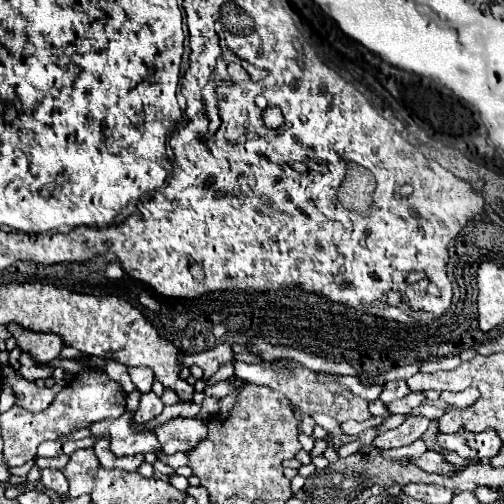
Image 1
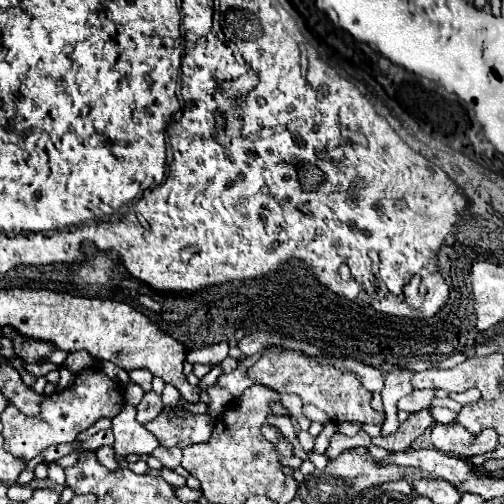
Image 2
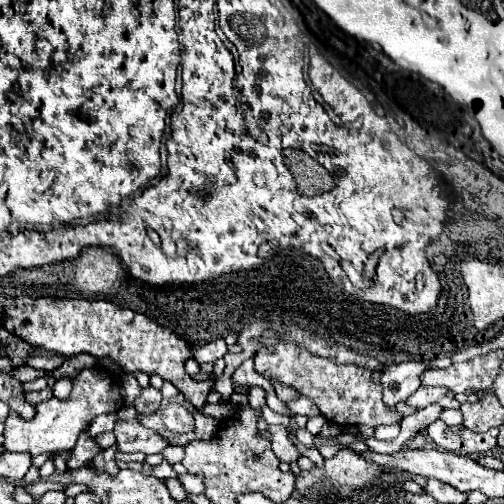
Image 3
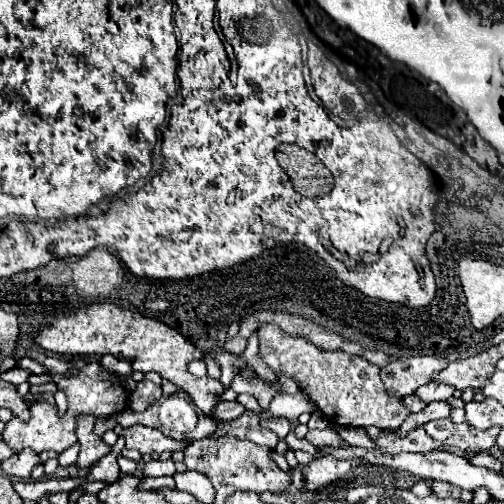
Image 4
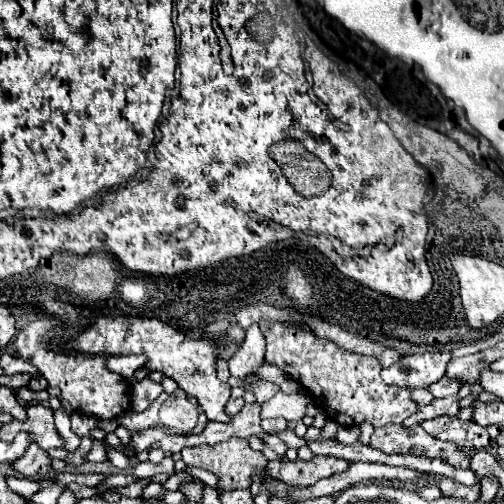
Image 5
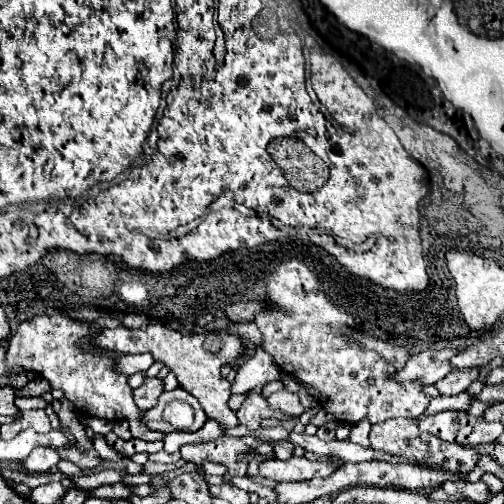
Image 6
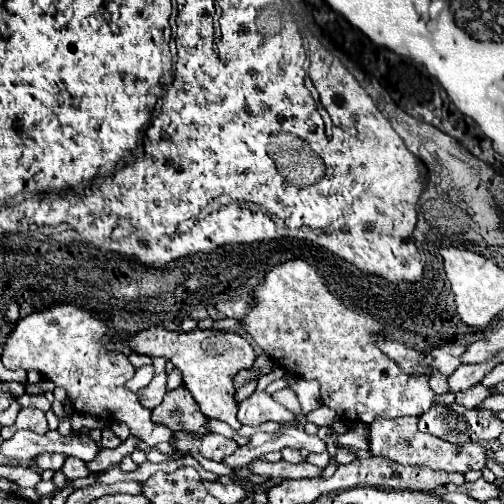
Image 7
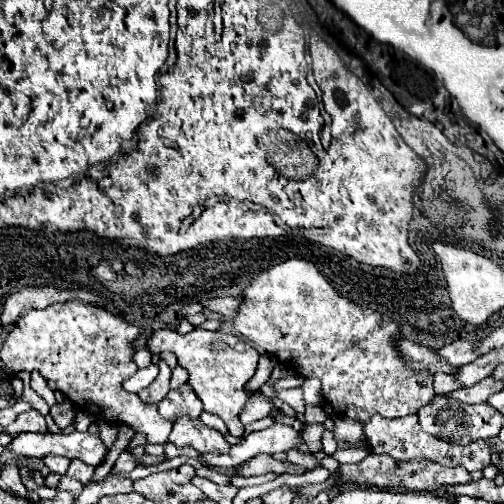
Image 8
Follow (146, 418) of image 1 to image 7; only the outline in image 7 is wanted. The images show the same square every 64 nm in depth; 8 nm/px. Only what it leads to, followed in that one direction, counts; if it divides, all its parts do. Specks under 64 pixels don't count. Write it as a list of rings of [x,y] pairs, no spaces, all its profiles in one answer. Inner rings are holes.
[[[160,372],[154,376],[154,380],[152,380],[152,384],[148,384],[148,388],[138,392],[138,400],[140,400],[140,404],[144,404],[144,408],[152,410],[162,402],[164,394],[168,392],[166,390],[166,378],[168,378],[168,374]]]

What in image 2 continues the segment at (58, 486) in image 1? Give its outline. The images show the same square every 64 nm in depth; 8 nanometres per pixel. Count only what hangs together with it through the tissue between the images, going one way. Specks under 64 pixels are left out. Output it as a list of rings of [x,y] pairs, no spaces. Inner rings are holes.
[[[52,462],[52,464],[50,464],[50,474],[48,474],[48,480],[50,480],[50,482],[54,482],[56,486],[64,486],[64,482],[66,482],[66,478],[64,478],[64,468],[62,468],[60,464]]]

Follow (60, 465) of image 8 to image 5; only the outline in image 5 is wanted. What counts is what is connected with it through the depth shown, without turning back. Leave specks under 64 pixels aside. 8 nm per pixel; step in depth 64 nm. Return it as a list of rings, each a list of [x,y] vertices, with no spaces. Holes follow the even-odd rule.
[[[32,444],[32,448],[28,448],[28,452],[14,462],[14,468],[24,476],[24,478],[36,478],[42,466],[50,466],[52,458],[46,454],[46,450],[38,448],[36,444]]]

